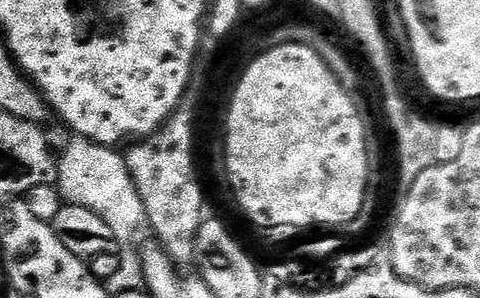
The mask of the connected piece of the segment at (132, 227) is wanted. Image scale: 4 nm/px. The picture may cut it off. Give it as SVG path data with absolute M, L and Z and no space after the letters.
M71 138L71 143L62 151L62 159L56 163L56 184L58 191L69 205L80 205L84 209L92 209L112 229L119 244L126 245L137 237L147 226L144 205L140 201L140 193L136 193L136 185L128 173L125 158L117 155L117 150L110 149L102 143L93 143L90 139Z

